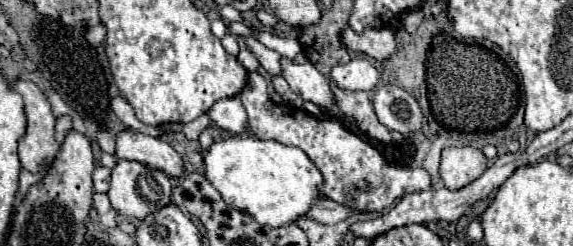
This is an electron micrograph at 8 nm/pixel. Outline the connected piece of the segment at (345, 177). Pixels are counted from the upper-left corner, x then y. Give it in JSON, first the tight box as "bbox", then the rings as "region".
{"bbox":[240,72,432,212],"region":[[[250,72],[250,82],[246,90],[242,90],[240,100],[248,112],[250,130],[260,140],[276,140],[280,144],[302,148],[324,176],[324,196],[338,204],[354,210],[378,212],[410,192],[432,188],[432,178],[424,168],[392,168],[370,142],[348,132],[338,119],[318,120],[304,110],[274,104],[270,100],[267,81],[260,72]]]}

